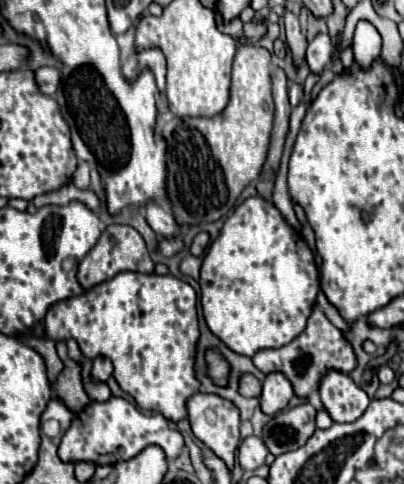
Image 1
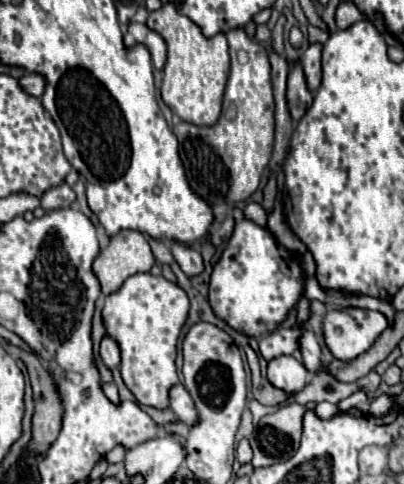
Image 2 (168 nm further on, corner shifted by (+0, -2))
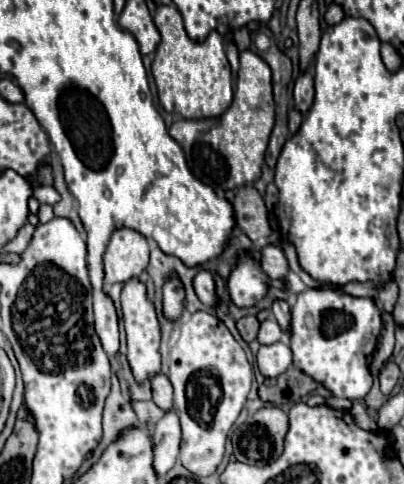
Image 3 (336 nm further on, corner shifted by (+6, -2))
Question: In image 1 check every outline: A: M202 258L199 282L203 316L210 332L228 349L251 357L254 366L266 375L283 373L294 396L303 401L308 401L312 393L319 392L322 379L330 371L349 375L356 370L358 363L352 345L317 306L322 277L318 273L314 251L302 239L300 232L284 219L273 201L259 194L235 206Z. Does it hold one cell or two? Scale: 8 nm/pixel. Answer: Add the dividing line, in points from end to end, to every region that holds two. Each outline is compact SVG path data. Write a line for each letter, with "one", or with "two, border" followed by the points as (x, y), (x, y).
A: two, border (316, 306), (311, 310), (306, 326), (290, 342), (277, 348), (259, 349), (253, 357)

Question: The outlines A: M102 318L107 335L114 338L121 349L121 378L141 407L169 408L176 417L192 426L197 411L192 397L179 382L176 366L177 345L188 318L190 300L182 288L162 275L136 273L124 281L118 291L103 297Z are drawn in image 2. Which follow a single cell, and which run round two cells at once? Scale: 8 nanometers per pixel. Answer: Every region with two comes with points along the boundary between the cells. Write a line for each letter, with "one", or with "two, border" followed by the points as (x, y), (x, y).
A: two, border (179, 382), (176, 382), (168, 391), (169, 407)

